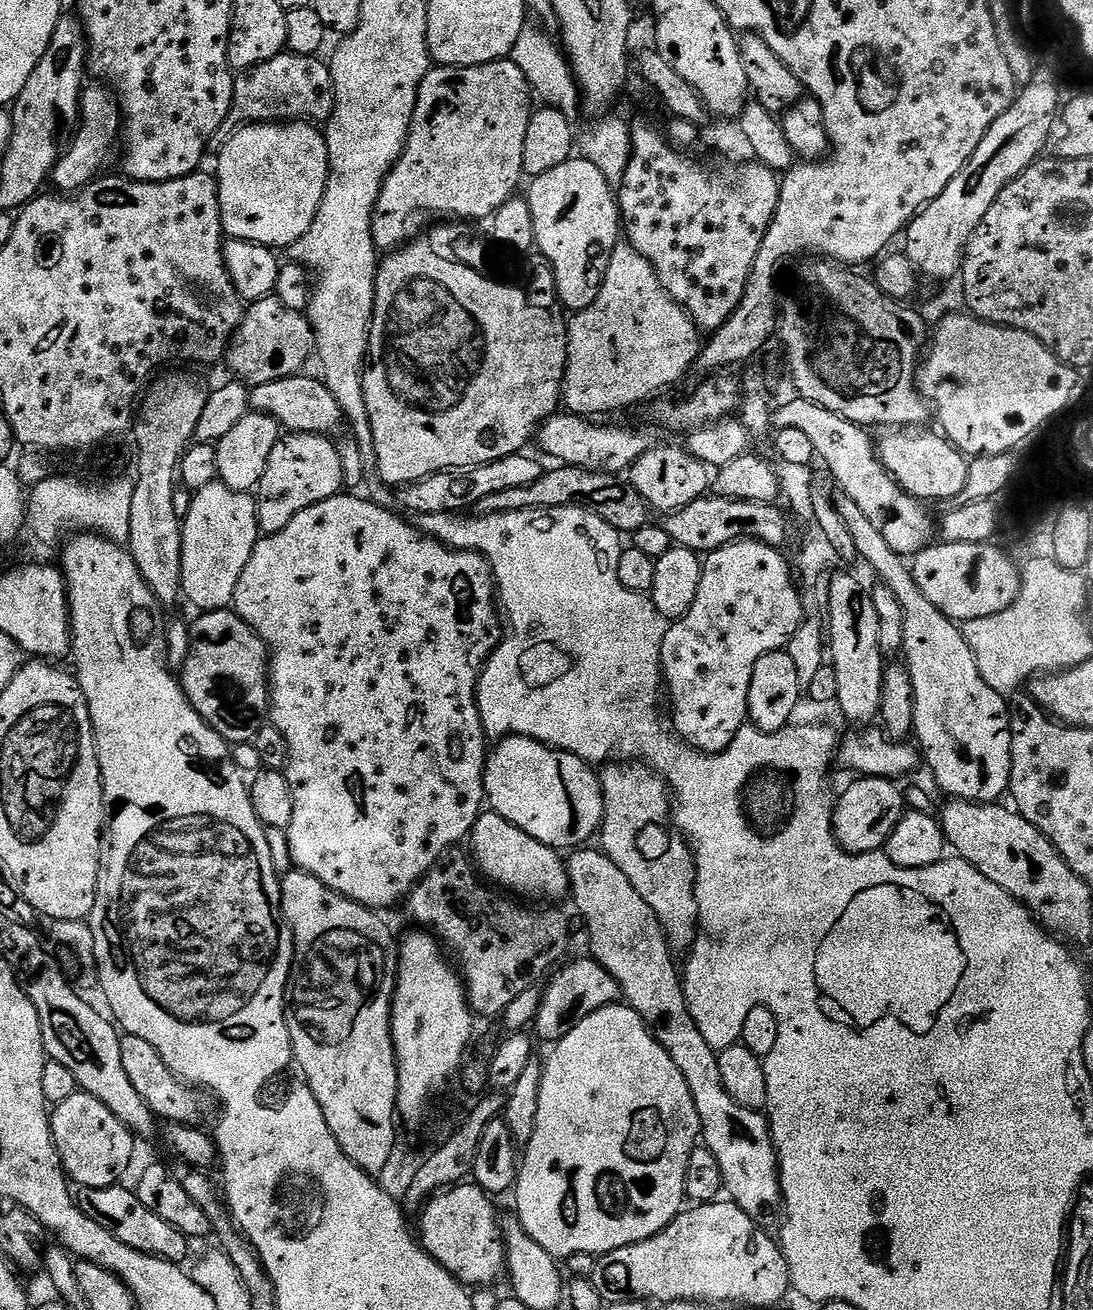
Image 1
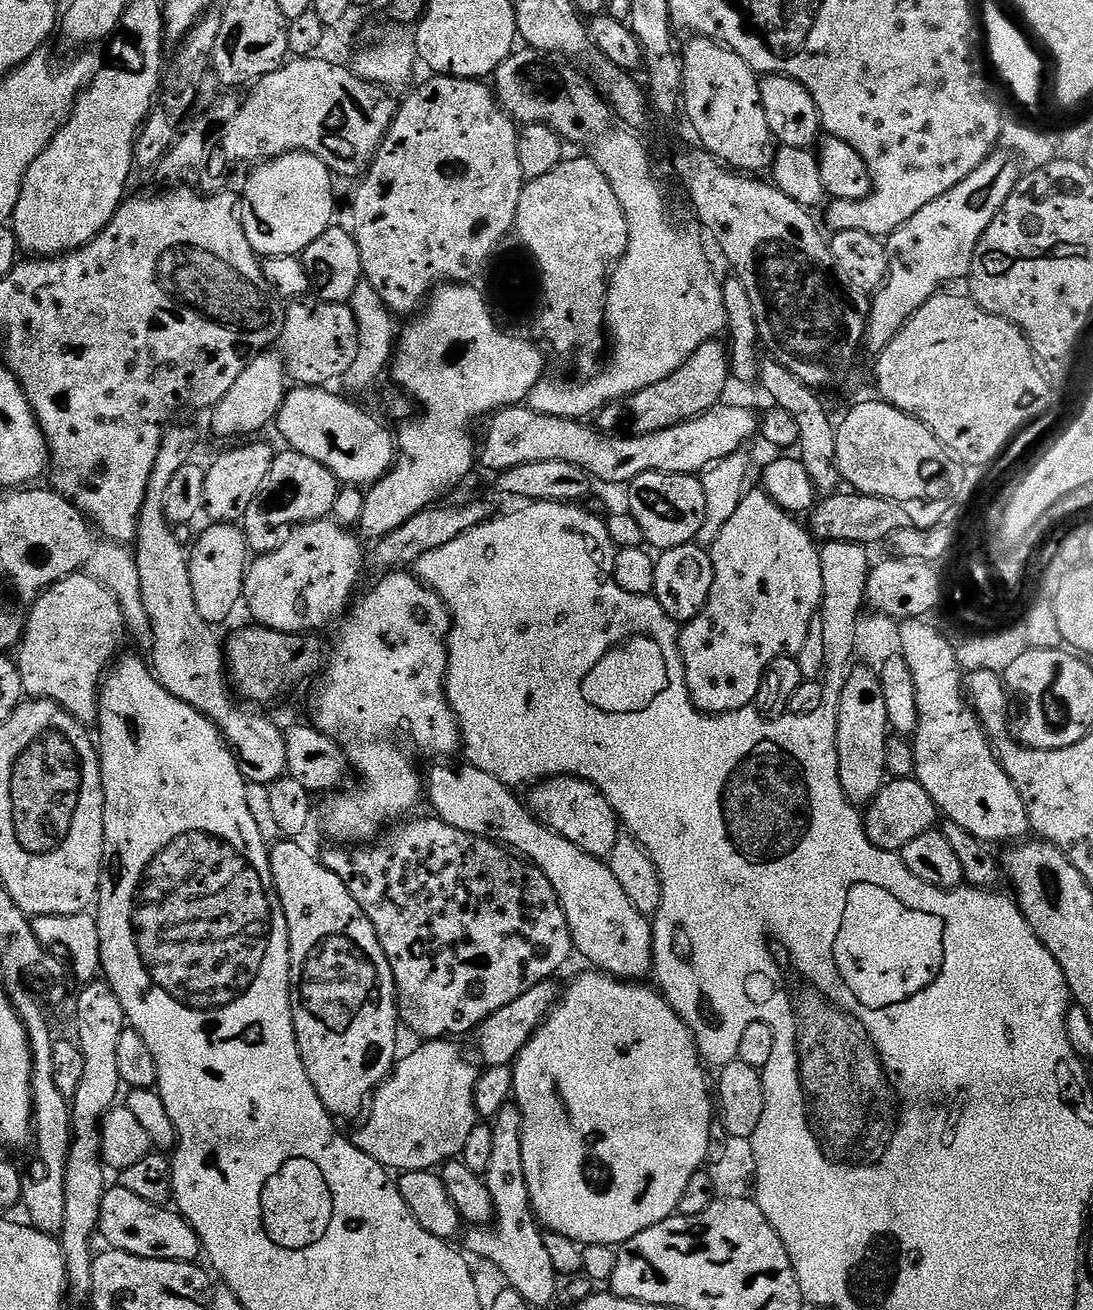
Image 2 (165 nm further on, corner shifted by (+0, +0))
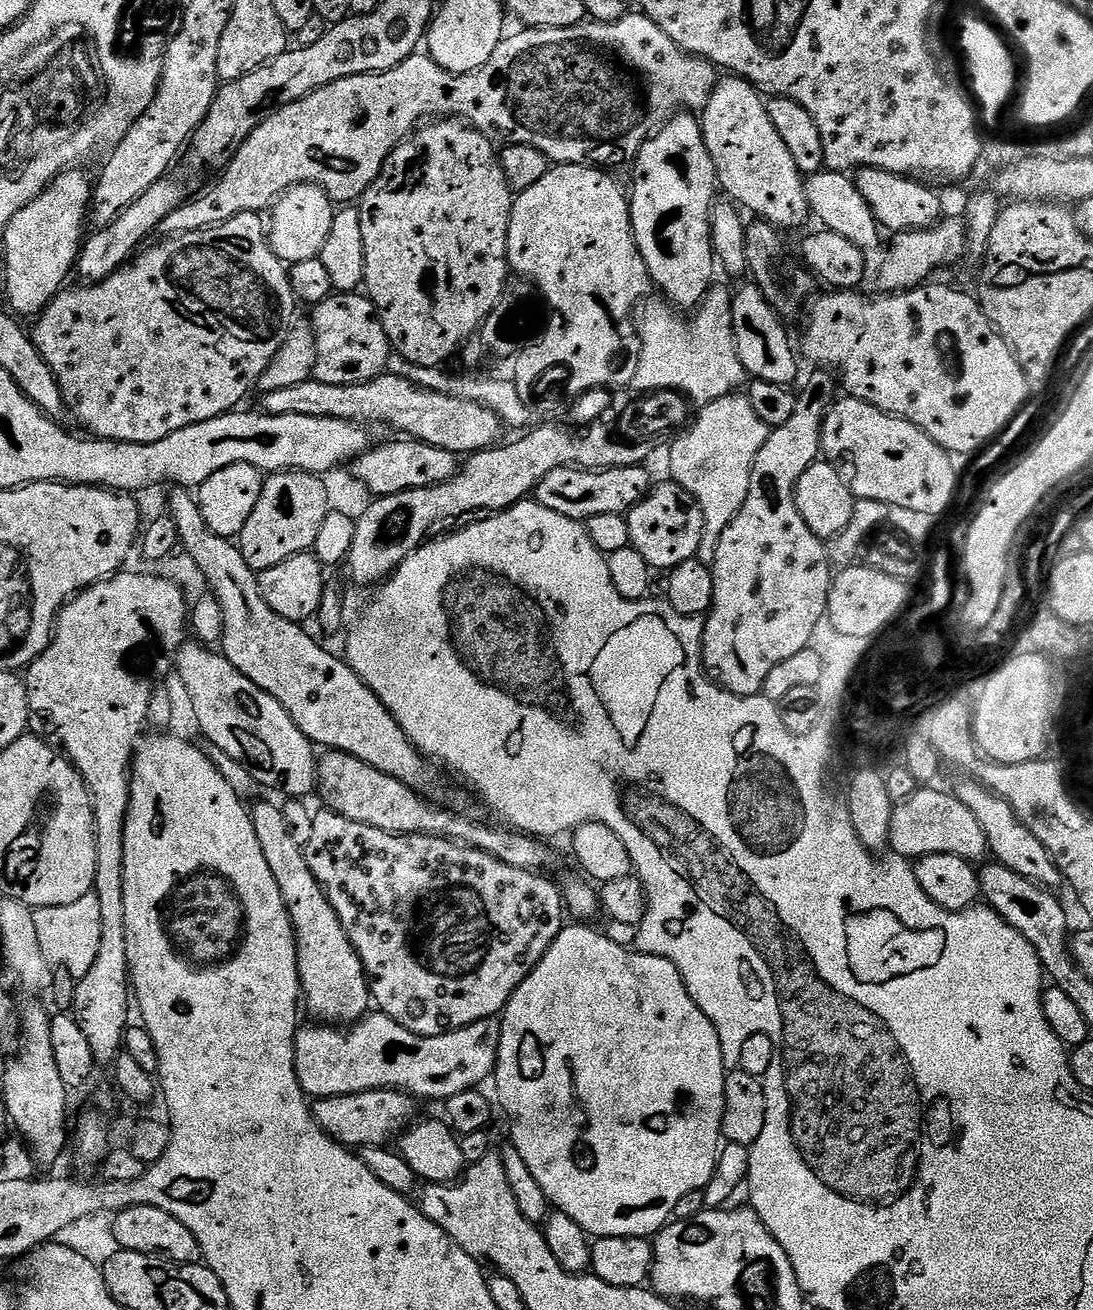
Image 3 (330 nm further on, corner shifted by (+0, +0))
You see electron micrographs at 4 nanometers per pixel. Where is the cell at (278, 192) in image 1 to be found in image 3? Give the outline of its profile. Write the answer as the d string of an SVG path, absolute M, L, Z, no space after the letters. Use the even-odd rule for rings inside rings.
M299 184L289 192L280 195L280 199L270 209L272 224L267 229L268 245L285 265L317 259L326 246L326 237L330 234L334 201L316 184Z

